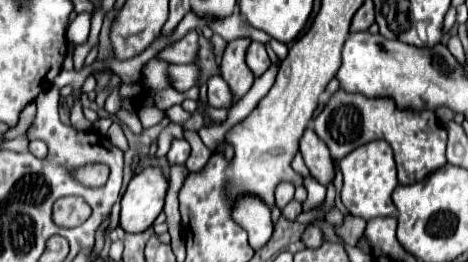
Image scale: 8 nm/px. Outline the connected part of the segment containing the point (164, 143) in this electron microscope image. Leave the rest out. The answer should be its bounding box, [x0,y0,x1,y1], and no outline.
[155,125,183,157]

